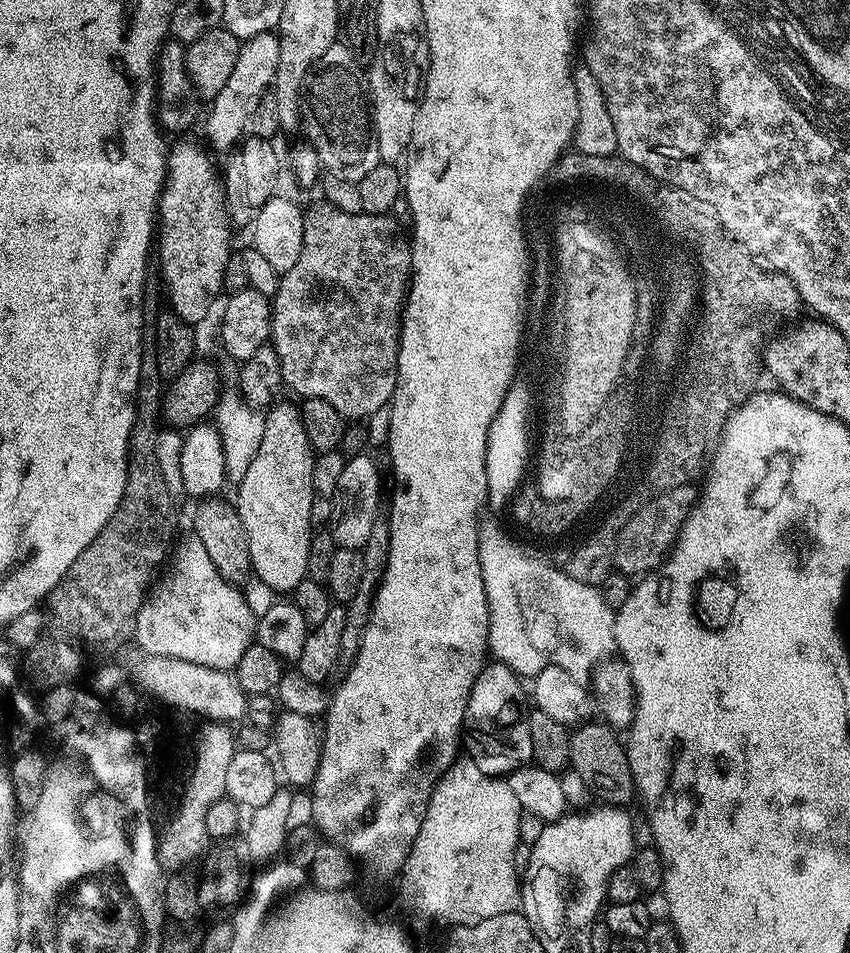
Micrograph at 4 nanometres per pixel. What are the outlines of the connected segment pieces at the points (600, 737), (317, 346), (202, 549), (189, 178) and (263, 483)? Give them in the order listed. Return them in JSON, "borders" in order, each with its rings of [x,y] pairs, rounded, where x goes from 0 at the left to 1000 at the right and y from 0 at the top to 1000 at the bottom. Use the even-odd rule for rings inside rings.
{"borders":[[[[688,758],[674,763],[671,768],[671,806],[680,810],[691,830],[699,836],[707,835],[715,846],[734,846],[746,835],[748,822],[741,812],[739,786],[725,765],[712,758]]],[[[375,212],[358,224],[358,244],[355,246],[355,267],[351,267],[351,275],[341,279],[339,285],[329,291],[329,300],[325,310],[319,312],[320,350],[318,365],[325,368],[322,381],[329,387],[333,406],[349,411],[353,418],[379,418],[379,422],[388,422],[393,430],[409,443],[424,443],[427,437],[438,437],[442,431],[455,429],[466,408],[466,381],[468,380],[468,363],[471,362],[471,334],[475,325],[475,313],[480,310],[480,300],[485,285],[485,261],[481,249],[471,240],[465,226],[436,227],[433,222],[407,225],[407,220],[398,220],[385,212]]],[[[221,560],[199,580],[195,595],[175,618],[160,650],[159,675],[175,688],[202,689],[214,694],[228,695],[247,702],[272,704],[293,678],[300,673],[304,651],[296,644],[288,624],[274,614],[265,611],[256,602],[255,595],[247,588],[247,581],[238,567]]],[[[226,151],[201,156],[198,188],[186,219],[186,269],[193,293],[195,319],[206,335],[231,342],[245,332],[254,310],[264,302],[264,289],[271,268],[271,236],[262,226],[249,222],[249,174],[245,164]],[[198,305],[198,311],[196,306]]],[[[326,423],[314,429],[308,451],[308,465],[304,467],[304,476],[299,476],[299,485],[289,492],[282,505],[275,524],[278,538],[282,540],[285,552],[289,556],[289,569],[294,569],[294,590],[302,610],[311,612],[325,623],[347,622],[348,616],[362,604],[362,582],[369,551],[367,551],[367,498],[372,478],[365,464],[360,460],[360,451],[355,451],[353,429],[347,423]]]]}

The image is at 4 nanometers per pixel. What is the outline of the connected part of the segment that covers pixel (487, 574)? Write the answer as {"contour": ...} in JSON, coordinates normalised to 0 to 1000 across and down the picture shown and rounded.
{"contour":[[[580,552],[572,558],[565,558],[567,607],[576,640],[574,679],[578,687],[613,711],[620,710],[621,697],[627,697],[627,702],[631,703],[641,701],[645,697],[654,697],[678,714],[691,715],[691,709],[695,710],[706,696],[705,701],[719,694],[726,683],[725,674],[720,669],[720,646],[715,646],[711,630],[706,630],[705,623],[696,621],[696,617],[687,617],[687,613],[673,613],[673,609],[659,604],[659,600],[640,596],[638,590],[616,588],[616,583],[612,583],[613,572],[601,561],[595,565],[584,562],[584,557],[586,556],[581,556]]]}

